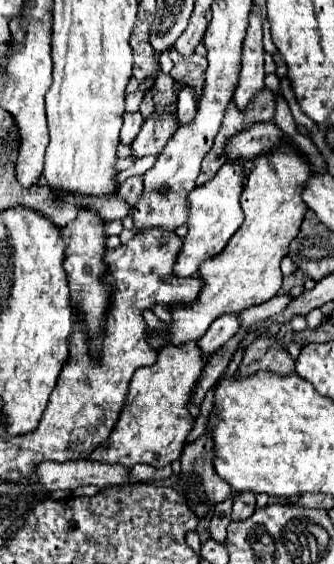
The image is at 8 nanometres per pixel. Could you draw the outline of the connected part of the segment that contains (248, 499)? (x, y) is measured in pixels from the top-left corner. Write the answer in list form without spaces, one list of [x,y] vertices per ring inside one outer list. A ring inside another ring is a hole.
[[[241,492],[241,494],[237,494],[237,496],[235,496],[235,502],[233,502],[231,520],[235,520],[235,522],[247,520],[253,512],[255,512],[255,494],[251,494],[251,492]]]

